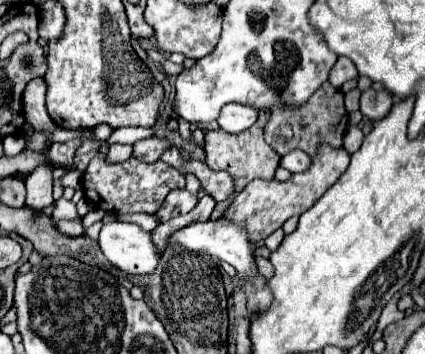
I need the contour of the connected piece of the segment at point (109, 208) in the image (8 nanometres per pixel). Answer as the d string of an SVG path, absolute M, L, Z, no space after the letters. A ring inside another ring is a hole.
M98 154L96 158L92 158L92 162L84 172L82 188L84 188L86 200L94 208L102 208L110 214L136 214L136 212L156 214L170 190L184 188L184 174L164 164L162 160L144 164L136 158L128 158L122 164L106 164L104 154Z

